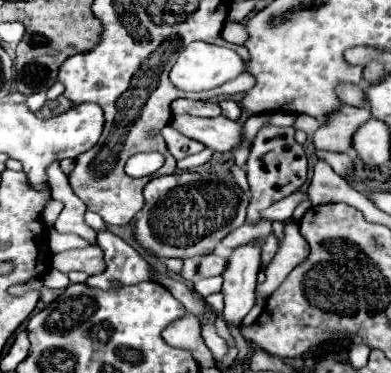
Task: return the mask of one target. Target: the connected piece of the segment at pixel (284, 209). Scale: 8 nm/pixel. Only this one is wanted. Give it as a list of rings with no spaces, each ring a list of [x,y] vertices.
[[[297,190],[293,196],[287,196],[283,200],[279,200],[277,204],[269,206],[267,210],[263,210],[263,218],[271,218],[271,220],[287,220],[291,218],[293,210],[303,202],[307,200],[307,190]]]

